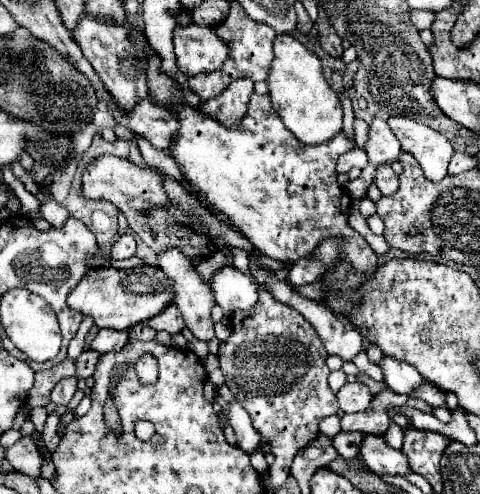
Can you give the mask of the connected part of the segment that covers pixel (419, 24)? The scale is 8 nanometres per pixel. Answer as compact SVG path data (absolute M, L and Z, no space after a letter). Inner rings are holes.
M412 10L410 12L410 22L418 28L418 30L426 30L432 26L434 14L432 12L420 12L420 10Z

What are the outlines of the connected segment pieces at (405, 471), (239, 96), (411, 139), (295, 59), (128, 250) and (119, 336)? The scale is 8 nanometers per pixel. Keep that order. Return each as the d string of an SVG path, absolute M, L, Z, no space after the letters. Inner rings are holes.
M364 434L364 442L360 446L360 458L372 472L378 476L402 476L406 478L412 472L408 458L402 450L390 448L382 436Z
M248 76L238 78L220 96L206 100L200 106L200 110L216 120L222 120L224 124L236 124L246 114L252 92L254 92L254 82L248 80Z
M404 116L390 118L388 126L400 140L402 150L414 154L428 180L440 182L446 176L454 148L442 132L436 132L426 124L414 122Z
M291 34L277 35L273 43L274 62L270 68L268 84L272 106L286 124L286 128L304 144L316 146L332 140L342 130L342 104L338 94L328 86L322 76L322 64L304 44Z
M124 234L120 236L114 244L112 244L112 250L110 250L110 258L112 260L124 260L124 258L130 258L136 254L136 242L130 234Z
M100 330L96 338L92 340L90 348L96 350L98 354L106 354L112 350L120 350L128 340L128 330Z

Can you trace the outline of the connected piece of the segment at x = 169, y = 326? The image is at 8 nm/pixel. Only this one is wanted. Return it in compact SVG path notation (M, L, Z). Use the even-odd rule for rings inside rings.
M170 304L170 308L164 308L164 312L160 312L160 316L154 316L146 324L154 330L164 330L168 334L178 334L184 328L184 320L174 304Z

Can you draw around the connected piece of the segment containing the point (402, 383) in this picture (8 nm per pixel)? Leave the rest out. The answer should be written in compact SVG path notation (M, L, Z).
M384 356L382 362L380 362L380 366L384 370L386 384L396 394L410 396L416 388L420 388L424 384L424 378L420 376L420 372L416 372L416 368L412 368L406 362L400 362L400 360L394 360L394 358Z

